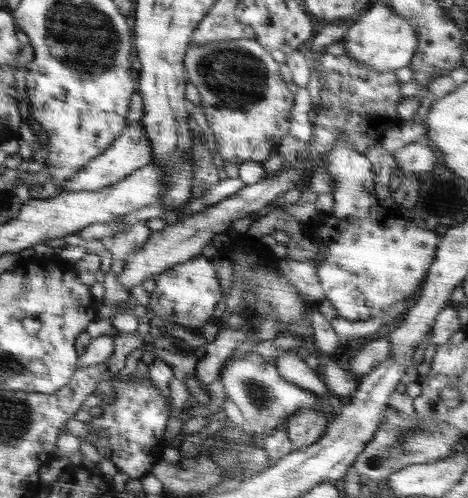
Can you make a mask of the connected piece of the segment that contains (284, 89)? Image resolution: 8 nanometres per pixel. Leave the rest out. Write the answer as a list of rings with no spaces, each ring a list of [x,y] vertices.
[[[254,39],[210,42],[200,46],[190,43],[185,55],[185,72],[200,93],[201,107],[222,160],[239,166],[246,161],[267,160],[290,132],[290,109],[295,97],[280,74],[278,62]]]

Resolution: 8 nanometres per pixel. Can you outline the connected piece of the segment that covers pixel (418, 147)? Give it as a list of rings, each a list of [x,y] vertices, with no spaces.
[[[426,134],[398,149],[392,156],[401,168],[402,178],[411,176],[413,173],[432,171],[438,162],[436,149],[432,147],[432,141]]]

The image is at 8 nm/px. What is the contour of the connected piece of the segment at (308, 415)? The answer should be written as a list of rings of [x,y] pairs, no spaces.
[[[306,409],[306,411],[294,413],[284,422],[283,428],[286,435],[290,437],[290,441],[295,445],[295,449],[300,451],[317,442],[328,425],[326,413],[316,411],[316,409]]]

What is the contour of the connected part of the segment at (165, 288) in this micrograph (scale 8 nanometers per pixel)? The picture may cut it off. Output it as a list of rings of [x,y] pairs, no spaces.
[[[202,254],[160,273],[155,283],[149,304],[154,314],[162,320],[170,320],[191,329],[198,329],[213,317],[214,308],[223,295],[218,274],[212,274],[212,258]]]

